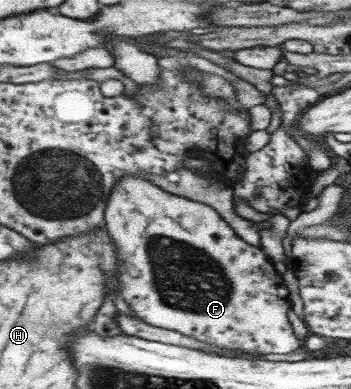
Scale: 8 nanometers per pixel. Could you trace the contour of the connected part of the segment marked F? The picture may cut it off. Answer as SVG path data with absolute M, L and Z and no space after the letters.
M124 176L110 192L106 230L118 252L116 276L118 284L122 282L122 298L144 322L160 329L178 331L211 347L256 355L288 354L300 347L300 339L295 336L287 316L291 300L282 275L274 269L267 254L260 247L242 240L213 206L168 194L146 178Z

